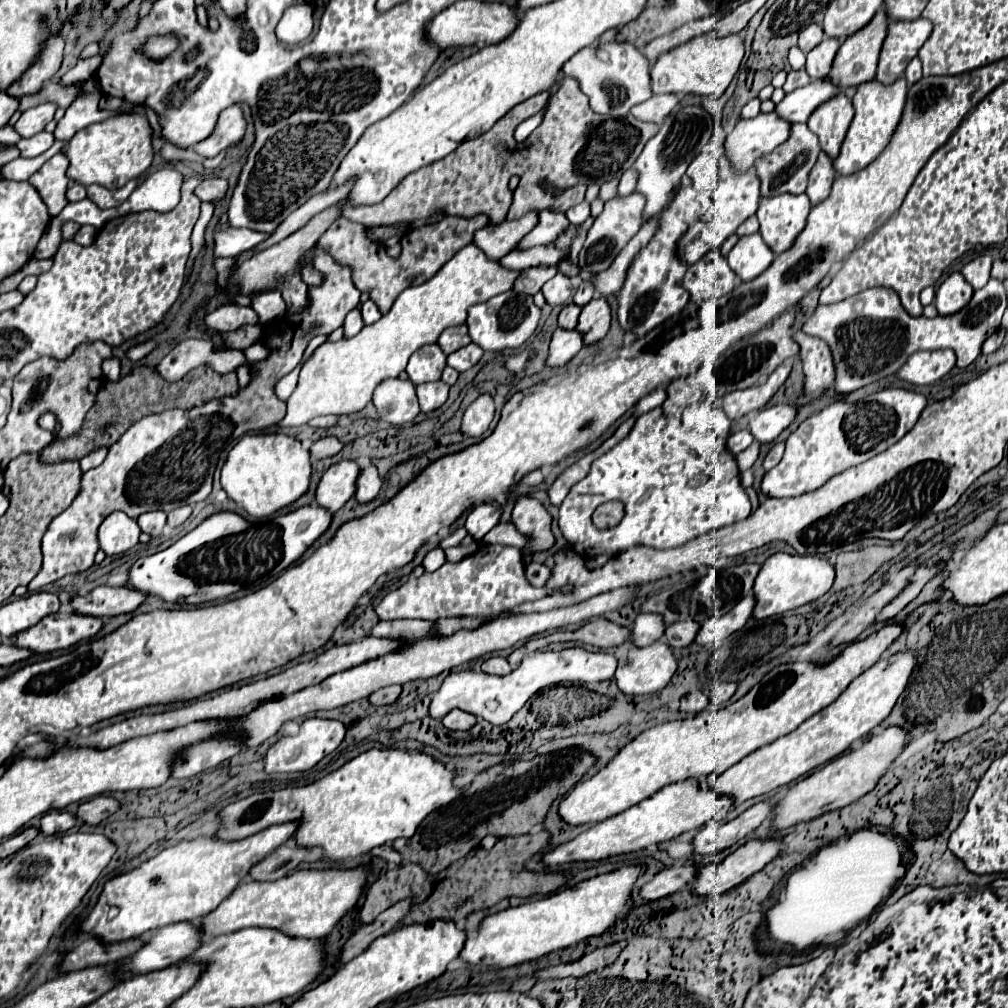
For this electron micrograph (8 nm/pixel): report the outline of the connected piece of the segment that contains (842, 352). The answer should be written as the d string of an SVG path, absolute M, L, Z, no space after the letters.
M989 279L983 289L977 289L969 305L957 315L939 315L935 319L911 317L903 311L899 295L893 289L875 287L833 305L819 305L811 319L803 325L803 331L829 343L837 367L835 391L851 393L873 381L895 375L905 359L917 349L953 349L957 367L971 365L981 355L985 339L999 329L1005 309L1007 297L1003 281L999 279Z

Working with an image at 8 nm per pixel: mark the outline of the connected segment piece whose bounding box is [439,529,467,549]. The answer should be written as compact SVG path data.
M457 529L457 531L455 531L455 533L451 533L447 539L443 539L443 541L439 543L439 547L441 547L441 549L457 547L457 545L461 545L461 541L465 539L465 535L467 535L467 531L465 531L465 529Z

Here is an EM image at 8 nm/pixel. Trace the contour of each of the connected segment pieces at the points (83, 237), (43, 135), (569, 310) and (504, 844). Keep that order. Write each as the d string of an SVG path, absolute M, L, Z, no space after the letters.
M87 225L87 227L81 227L81 229L79 229L79 233L75 235L74 241L81 246L89 246L93 243L95 236L96 228L91 225Z
M41 131L41 133L37 133L37 135L29 137L29 139L21 139L17 143L17 149L21 151L21 157L29 157L31 159L31 157L37 157L37 155L45 153L53 145L53 141L55 141L55 137L51 133Z
M569 303L563 307L563 311L559 313L559 327L561 329L575 329L577 327L577 319L579 319L579 313L581 313L581 307L577 307L575 303Z
M543 829L529 833L531 837L539 837L539 839L523 839L525 835L501 837L491 851L483 851L483 849L470 851L466 857L454 862L441 873L439 883L437 883L437 877L431 877L415 863L401 866L401 856L392 847L386 844L376 847L372 850L372 854L389 863L390 869L385 875L381 875L373 885L369 885L369 889L365 893L365 903L359 911L357 921L365 923L365 925L373 923L381 911L389 909L391 905L395 905L397 901L401 901L405 897L413 897L411 913L403 921L399 921L397 927L403 927L409 923L425 923L425 921L433 921L433 919L451 919L455 923L461 923L461 921L465 921L465 917L469 913L493 907L495 903L499 903L501 899L507 899L507 897L531 897L531 895L553 893L565 885L567 879L563 873L523 871L523 863L537 853L535 845L539 843L541 845L539 849L543 849L547 845L547 835L543 835L545 843L541 843L541 833L543 833Z

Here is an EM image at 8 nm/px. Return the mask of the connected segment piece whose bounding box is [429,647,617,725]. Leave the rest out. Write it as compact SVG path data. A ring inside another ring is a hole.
M581 647L573 649L563 649L563 651L535 651L525 655L521 665L505 675L487 675L479 671L461 671L461 673L451 673L441 689L433 695L429 715L435 719L445 717L451 709L461 709L467 713L473 713L477 717L483 717L485 721L493 725L503 725L507 723L525 703L531 699L537 691L549 685L557 685L563 681L575 681L575 683L591 683L591 681L611 681L615 673L615 657L605 651L587 651Z

